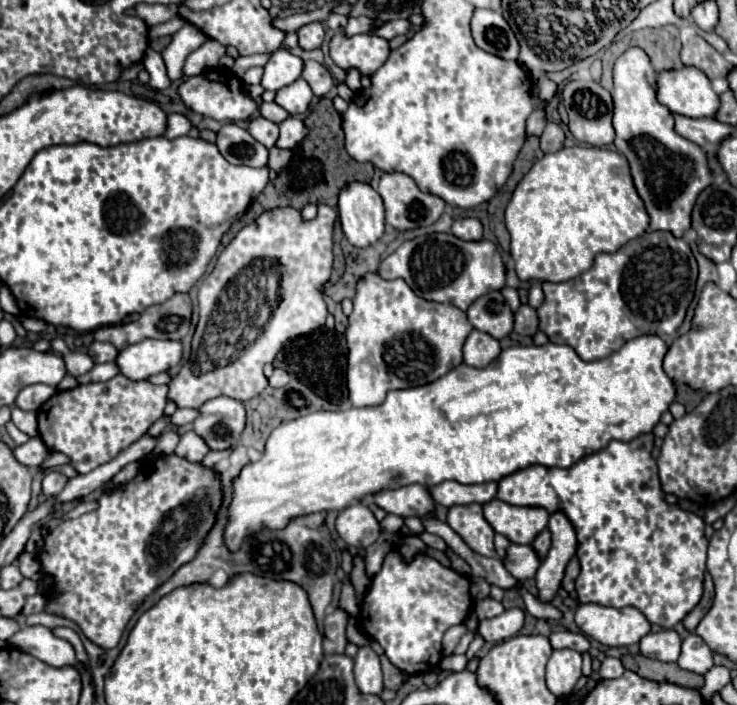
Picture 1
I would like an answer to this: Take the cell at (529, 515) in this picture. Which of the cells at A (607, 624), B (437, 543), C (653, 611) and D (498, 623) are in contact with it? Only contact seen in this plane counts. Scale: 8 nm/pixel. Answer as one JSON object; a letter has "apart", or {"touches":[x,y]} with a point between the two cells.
{"A":"apart","B":"apart","C":{"touches":[523,505]},"D":"apart"}

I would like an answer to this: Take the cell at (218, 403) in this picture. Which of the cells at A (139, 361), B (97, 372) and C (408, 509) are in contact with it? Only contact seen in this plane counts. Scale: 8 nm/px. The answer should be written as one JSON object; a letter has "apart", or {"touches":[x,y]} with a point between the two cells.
{"A":"apart","B":"apart","C":"apart"}

